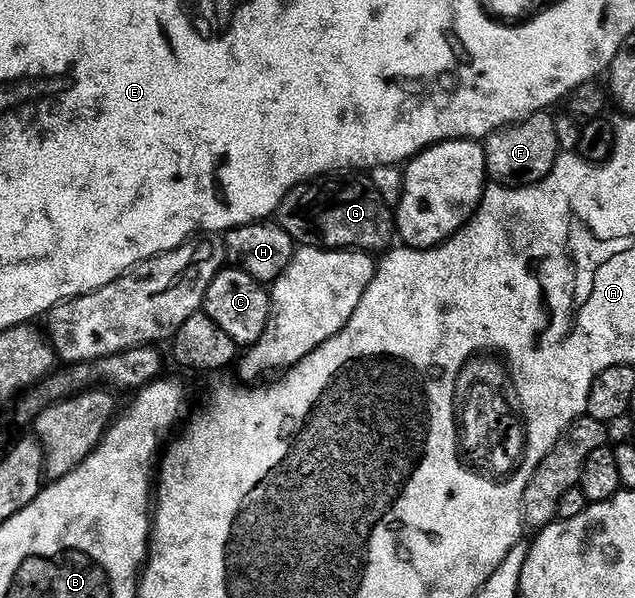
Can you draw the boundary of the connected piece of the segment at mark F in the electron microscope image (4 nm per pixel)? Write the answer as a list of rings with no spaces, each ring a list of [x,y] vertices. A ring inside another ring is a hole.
[[[539,111],[520,123],[512,123],[487,136],[483,143],[487,174],[496,184],[504,187],[531,187],[539,183],[558,161],[559,127],[547,111]]]

